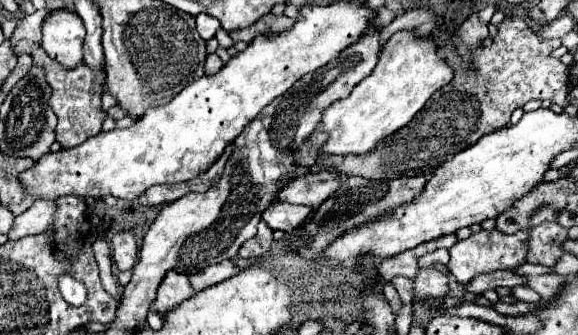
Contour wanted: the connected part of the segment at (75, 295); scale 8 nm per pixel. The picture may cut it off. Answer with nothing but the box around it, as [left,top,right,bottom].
[60,274,86,306]

